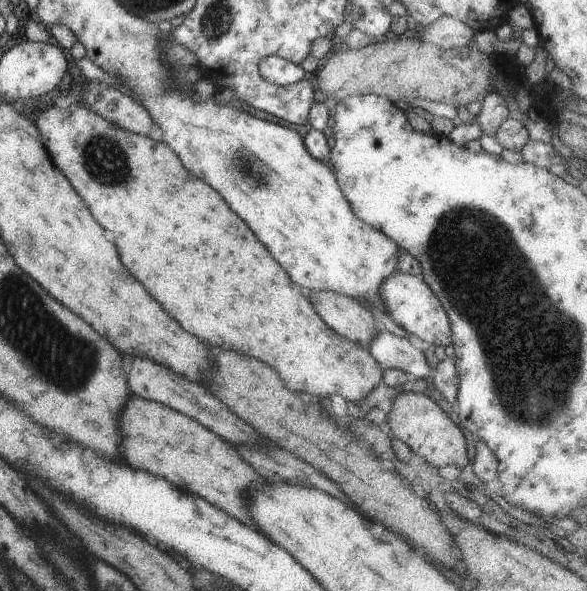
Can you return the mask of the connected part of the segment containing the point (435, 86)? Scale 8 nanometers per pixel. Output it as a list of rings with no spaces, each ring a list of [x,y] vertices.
[[[388,36],[358,50],[336,47],[318,73],[317,83],[322,93],[338,102],[350,96],[374,94],[392,101],[428,99],[459,108],[492,92],[515,97],[514,81],[520,79],[512,71],[508,81],[492,59],[492,55],[482,52],[475,44],[445,50],[415,38],[400,37],[392,41]]]

